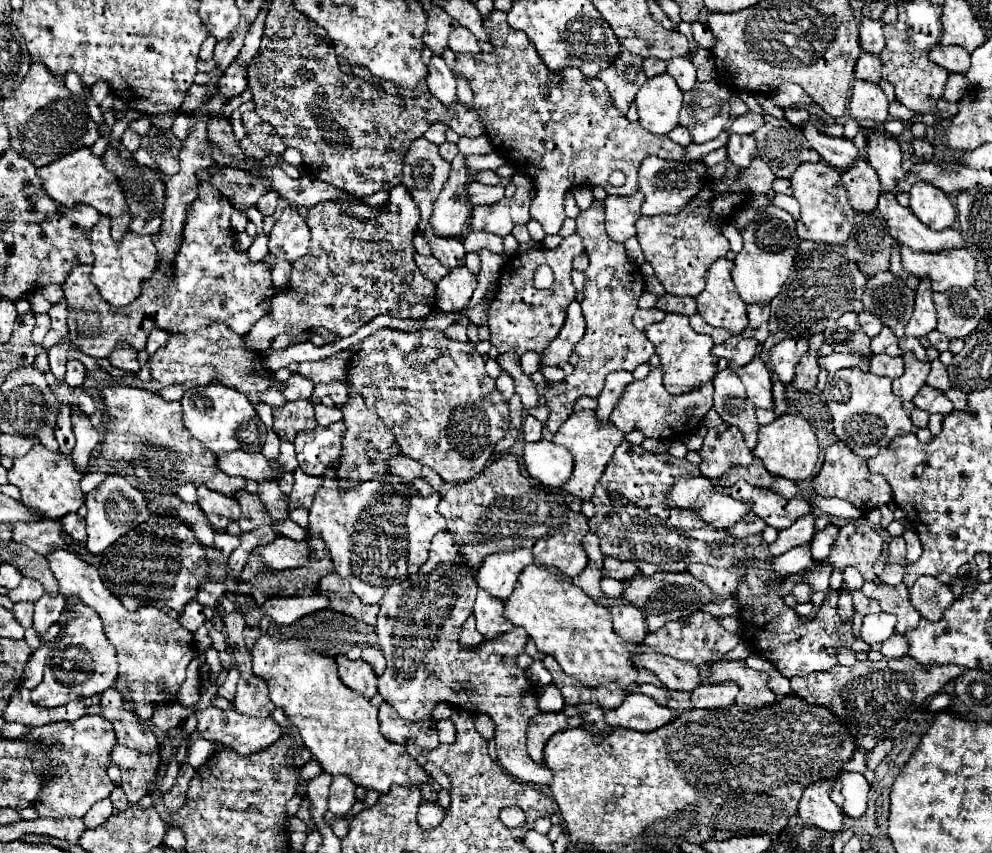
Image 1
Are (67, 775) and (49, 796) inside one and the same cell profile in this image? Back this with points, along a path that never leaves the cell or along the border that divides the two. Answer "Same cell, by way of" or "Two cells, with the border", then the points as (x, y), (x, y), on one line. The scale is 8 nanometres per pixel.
Same cell, by way of (59, 787)

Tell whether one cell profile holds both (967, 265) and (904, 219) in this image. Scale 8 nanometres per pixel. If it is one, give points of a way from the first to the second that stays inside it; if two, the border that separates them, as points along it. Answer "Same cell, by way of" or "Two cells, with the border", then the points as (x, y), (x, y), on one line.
Two cells, with the border (896, 241), (900, 245), (907, 246), (907, 248), (910, 248), (913, 252), (939, 253), (951, 251), (954, 249), (965, 248)

